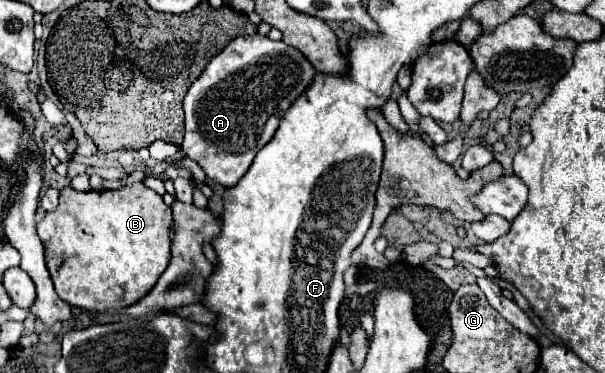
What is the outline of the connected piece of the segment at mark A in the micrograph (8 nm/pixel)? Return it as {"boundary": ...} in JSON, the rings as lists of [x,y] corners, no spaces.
{"boundary":[[[262,35],[238,37],[226,45],[226,49],[216,55],[206,71],[198,77],[194,85],[190,85],[184,97],[184,113],[186,113],[186,135],[182,143],[182,151],[188,159],[196,161],[204,173],[224,185],[234,187],[250,169],[256,153],[272,139],[282,113],[294,103],[294,99],[310,85],[314,79],[314,67],[310,61],[294,47],[284,41],[272,41]]]}

